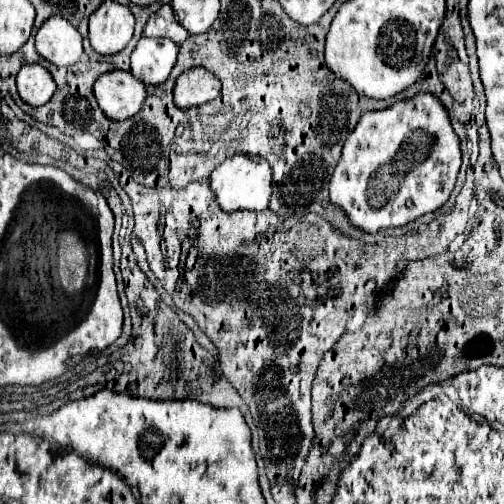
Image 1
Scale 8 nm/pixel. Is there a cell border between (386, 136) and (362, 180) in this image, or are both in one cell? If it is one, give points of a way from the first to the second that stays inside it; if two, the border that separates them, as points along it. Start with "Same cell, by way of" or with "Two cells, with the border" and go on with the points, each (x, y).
Same cell, by way of (376, 158)

